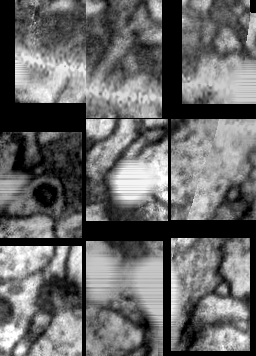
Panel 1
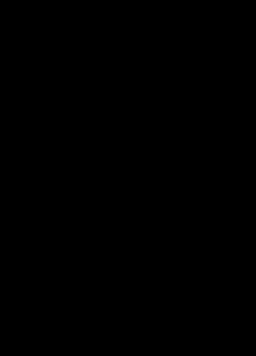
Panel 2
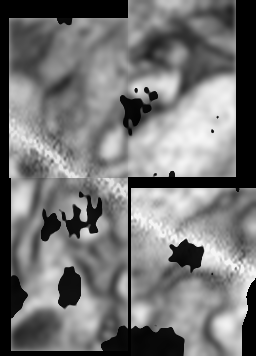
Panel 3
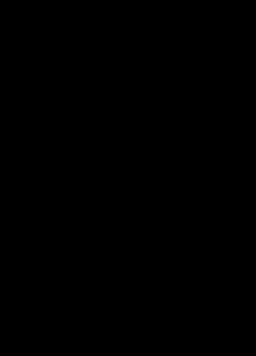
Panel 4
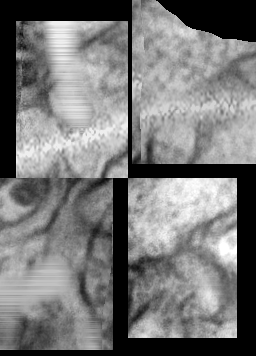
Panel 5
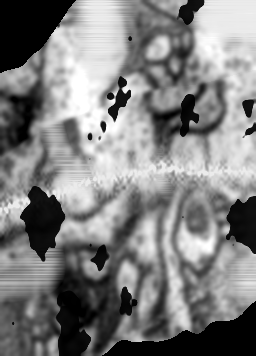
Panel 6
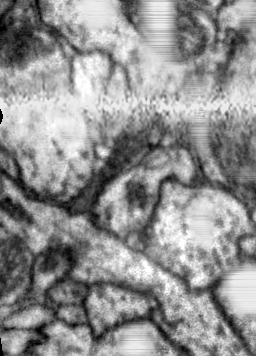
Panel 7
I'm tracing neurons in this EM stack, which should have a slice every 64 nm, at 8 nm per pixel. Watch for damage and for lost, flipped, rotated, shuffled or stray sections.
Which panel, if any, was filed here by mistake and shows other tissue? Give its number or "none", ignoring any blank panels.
7

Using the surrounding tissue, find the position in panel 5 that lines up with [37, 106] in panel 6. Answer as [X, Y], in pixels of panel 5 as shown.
[186, 239]

